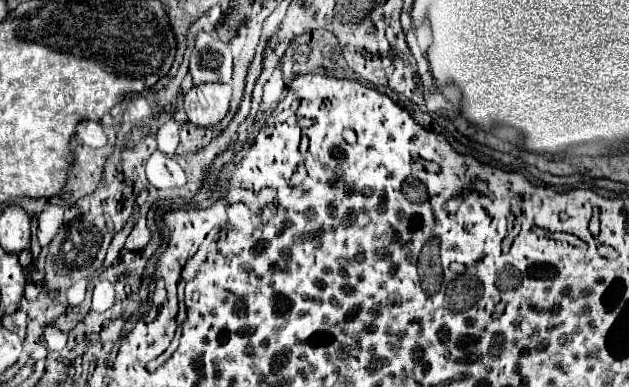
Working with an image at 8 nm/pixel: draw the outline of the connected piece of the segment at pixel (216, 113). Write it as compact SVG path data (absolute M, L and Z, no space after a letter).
M206 83L192 87L184 97L184 111L188 117L188 123L210 129L216 123L220 123L228 109L232 99L232 87L222 83Z

